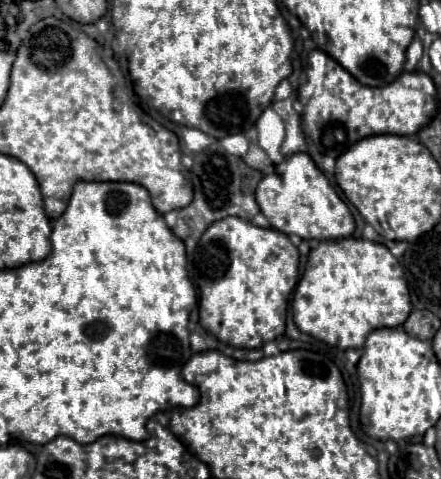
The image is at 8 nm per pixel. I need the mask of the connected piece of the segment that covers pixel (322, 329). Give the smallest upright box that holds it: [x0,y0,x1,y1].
[291,238,411,350]

